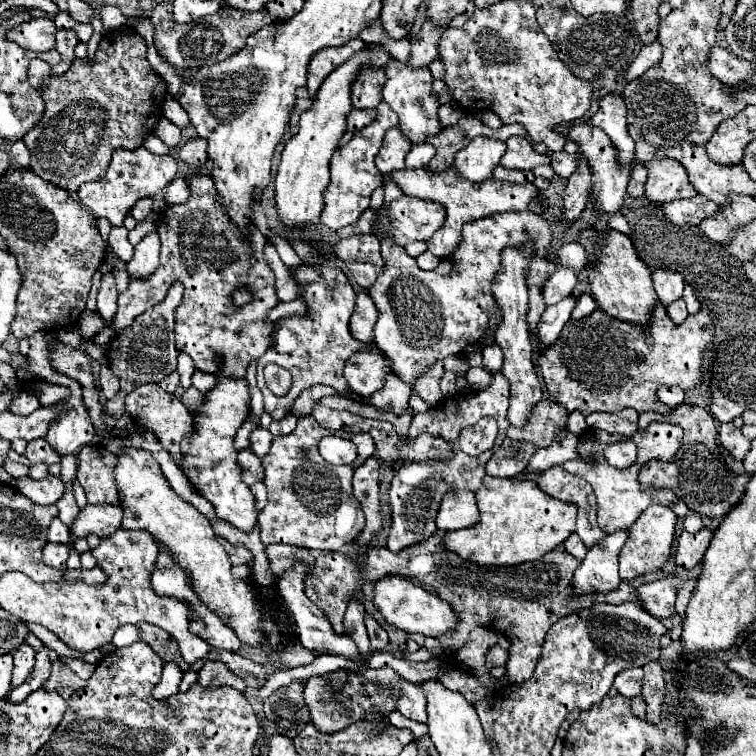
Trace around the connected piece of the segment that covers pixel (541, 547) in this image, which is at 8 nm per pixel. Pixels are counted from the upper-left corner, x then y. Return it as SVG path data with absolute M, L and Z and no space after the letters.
M484 476L476 500L480 522L464 530L446 532L446 548L480 566L514 566L538 560L576 530L578 506L542 494L540 486L532 480Z

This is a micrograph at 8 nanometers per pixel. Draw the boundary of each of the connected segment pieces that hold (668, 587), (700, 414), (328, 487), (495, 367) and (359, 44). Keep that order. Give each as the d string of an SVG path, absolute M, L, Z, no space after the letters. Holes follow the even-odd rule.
M670 574L662 580L638 586L636 594L642 600L642 608L646 612L650 612L656 618L668 618L676 614L674 602L676 602L680 586L682 586L682 576Z
M680 404L678 408L672 410L668 416L672 424L682 426L684 430L684 440L680 450L676 452L676 458L670 462L670 466L658 466L654 462L646 462L640 470L640 484L642 488L658 488L666 486L672 488L678 498L682 498L692 512L698 512L708 518L718 518L724 516L744 494L744 486L750 480L750 474L728 474L728 468L724 466L724 460L720 456L718 444L716 444L716 426L714 418L706 408L700 406L688 406Z
M304 416L288 436L274 436L270 452L262 458L264 484L268 490L268 502L258 516L260 538L268 544L292 544L310 550L338 552L352 542L364 528L364 512L360 502L352 496L352 464L334 466L326 462L318 452L318 442L324 436L340 436L352 440L358 448L360 464L374 454L376 446L370 434L352 434L344 430L326 430L314 416ZM284 484L284 486L282 485Z
M498 344L488 346L486 350L482 350L482 366L490 372L498 372L502 366L502 350Z
M354 38L350 44L346 46L338 46L338 48L330 48L330 50L320 50L318 54L314 54L314 58L310 60L308 66L308 94L310 98L314 98L318 94L318 88L322 86L324 78L338 68L342 62L346 62L348 58L352 58L356 52L360 52L366 46L364 40Z

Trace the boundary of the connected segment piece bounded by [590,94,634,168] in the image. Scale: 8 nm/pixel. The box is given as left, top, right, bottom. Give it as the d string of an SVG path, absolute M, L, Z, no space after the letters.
M610 94L600 100L600 110L590 118L592 126L598 126L608 134L612 144L618 150L618 164L624 168L630 168L634 160L634 140L628 134L626 124L626 106L622 96Z

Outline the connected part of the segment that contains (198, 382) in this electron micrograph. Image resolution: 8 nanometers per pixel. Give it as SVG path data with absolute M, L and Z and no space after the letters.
M196 370L194 372L194 376L192 376L192 384L200 390L200 392L210 392L214 386L216 386L216 376L214 374L206 374L206 372L200 372L200 370Z

